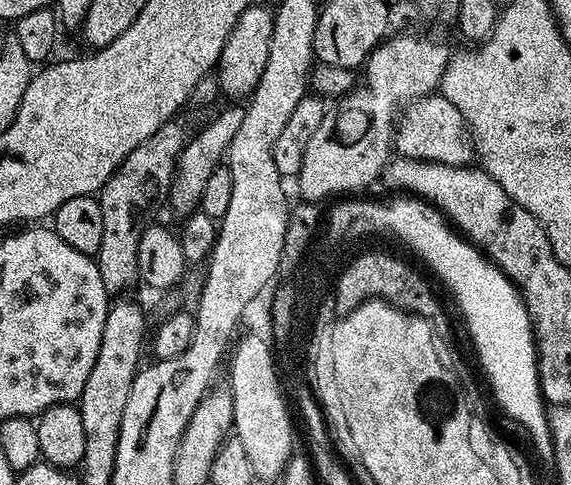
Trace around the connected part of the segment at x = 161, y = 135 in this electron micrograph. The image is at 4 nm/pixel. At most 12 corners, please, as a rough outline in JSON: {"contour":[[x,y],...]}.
{"contour":[[180,118],[134,146],[101,186],[102,286],[140,280],[144,204],[169,195],[190,139]]}

